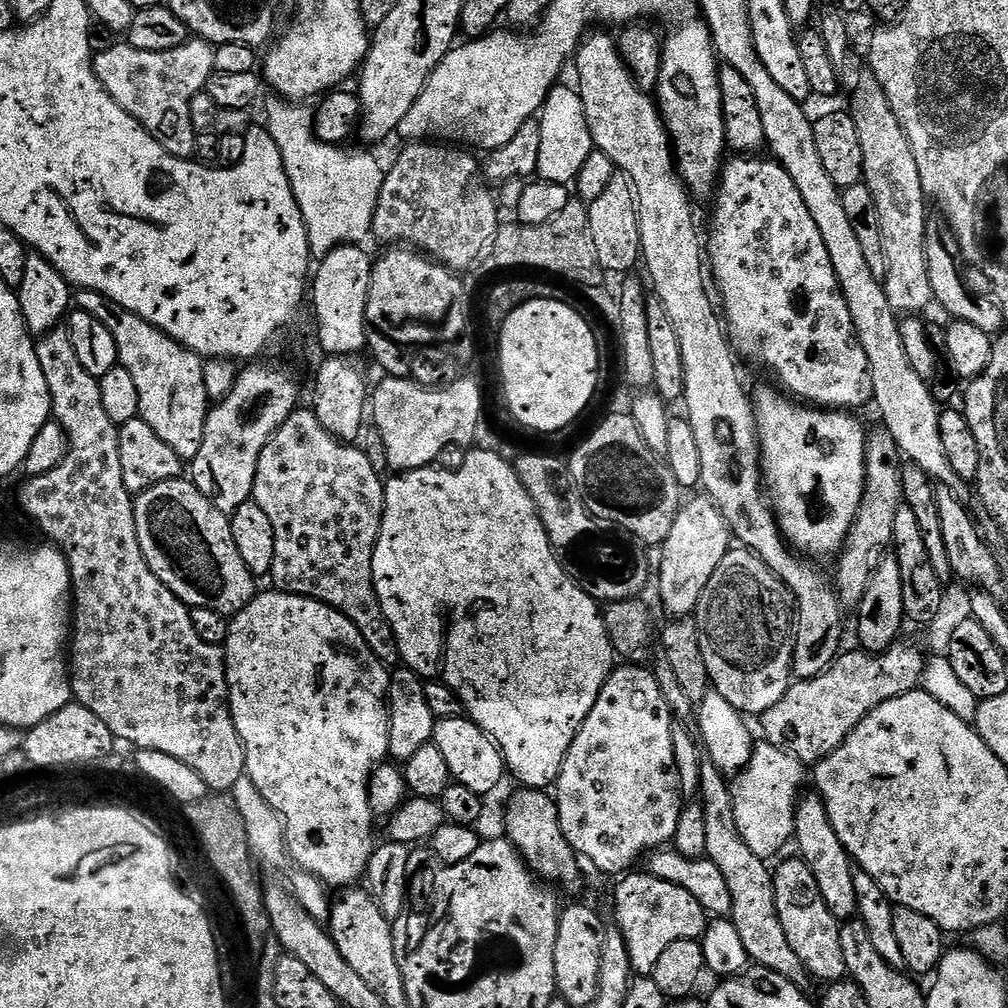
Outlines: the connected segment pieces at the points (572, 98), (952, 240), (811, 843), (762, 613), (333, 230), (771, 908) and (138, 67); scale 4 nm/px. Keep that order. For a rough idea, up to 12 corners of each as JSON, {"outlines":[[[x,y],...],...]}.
{"outlines":[[[575,87],[538,113],[539,179],[571,185],[594,150]],[[947,223],[924,239],[933,301],[999,333],[992,280],[966,262]],[[818,794],[796,802],[794,848],[838,921],[857,915],[852,857]],[[733,547],[694,619],[711,687],[763,716],[794,680],[794,601]],[[283,98],[266,131],[313,261],[372,236],[385,169]],[[700,761],[706,857],[730,886],[753,965],[810,983],[774,902],[773,869],[734,822],[729,781]],[[116,42],[95,53],[102,86],[169,157],[196,155],[190,98],[214,48]]]}

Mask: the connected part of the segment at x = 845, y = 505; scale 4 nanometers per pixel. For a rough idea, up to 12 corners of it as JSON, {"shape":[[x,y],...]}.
{"shape":[[754,392],[766,495],[785,540],[835,557],[864,493],[844,410]]}

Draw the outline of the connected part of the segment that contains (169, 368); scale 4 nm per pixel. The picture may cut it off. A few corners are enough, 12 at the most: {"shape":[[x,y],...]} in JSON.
{"shape":[[102,294],[79,311],[114,334],[139,419],[181,460],[202,450],[204,360]]}

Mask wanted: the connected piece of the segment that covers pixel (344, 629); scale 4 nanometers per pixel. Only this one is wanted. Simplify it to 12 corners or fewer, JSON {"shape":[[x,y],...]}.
{"shape":[[331,604],[228,626],[244,770],[291,863],[365,879],[389,669]]}

